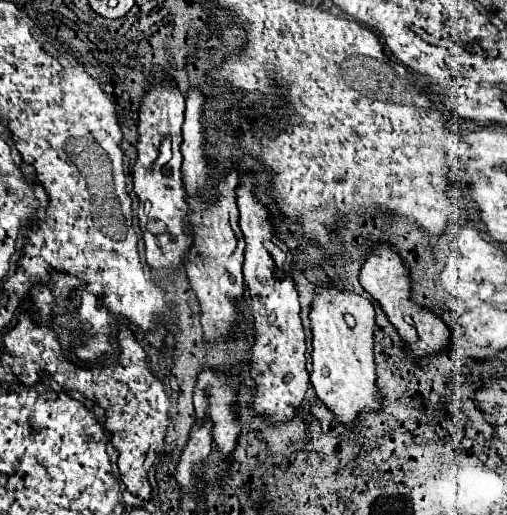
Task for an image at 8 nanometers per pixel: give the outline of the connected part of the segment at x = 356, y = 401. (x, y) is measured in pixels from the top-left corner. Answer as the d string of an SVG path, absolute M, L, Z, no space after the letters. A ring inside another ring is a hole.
M325 282L315 288L315 298L311 304L311 332L313 332L313 372L311 372L311 384L317 392L317 396L333 410L337 420L345 426L353 426L361 410L377 410L379 398L375 388L375 364L373 364L373 326L375 326L375 308L369 298L359 296L355 292L345 290L343 286L335 282ZM351 314L355 318L355 326L347 324L345 316Z

